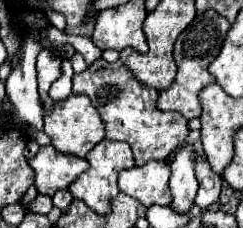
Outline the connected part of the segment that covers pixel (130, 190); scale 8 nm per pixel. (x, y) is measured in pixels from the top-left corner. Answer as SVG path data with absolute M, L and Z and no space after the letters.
M151 161L143 167L133 167L123 171L119 177L119 189L129 197L141 201L145 207L151 205L171 205L173 197L167 187L169 165L165 161Z

